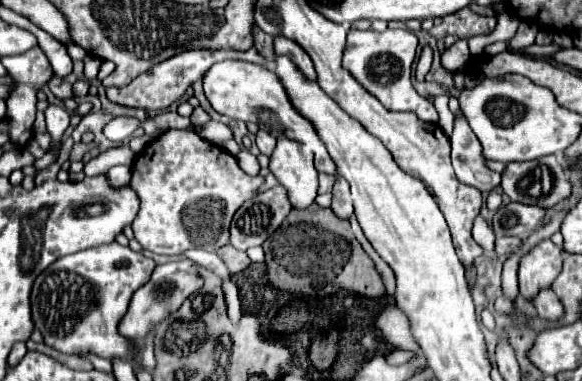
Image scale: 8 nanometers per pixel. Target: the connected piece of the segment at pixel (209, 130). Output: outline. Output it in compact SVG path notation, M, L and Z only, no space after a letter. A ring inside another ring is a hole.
M211 120L209 124L205 124L199 134L205 140L215 142L215 144L223 144L225 140L231 140L233 138L233 130L227 124L221 124L221 122L215 122L215 120Z

